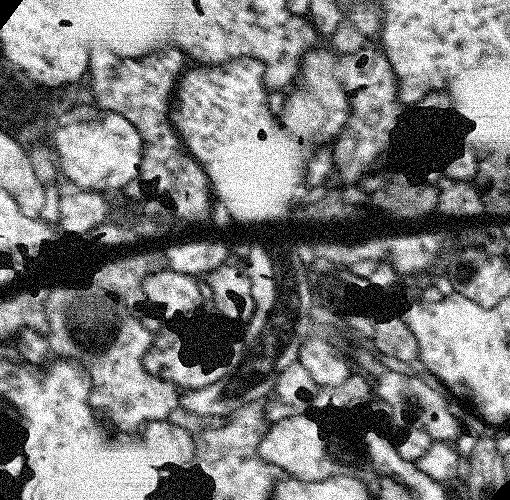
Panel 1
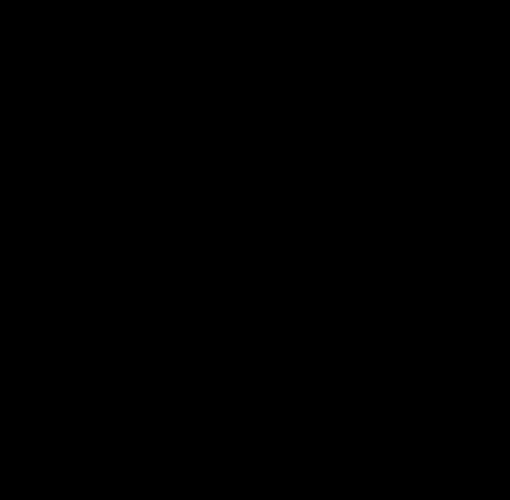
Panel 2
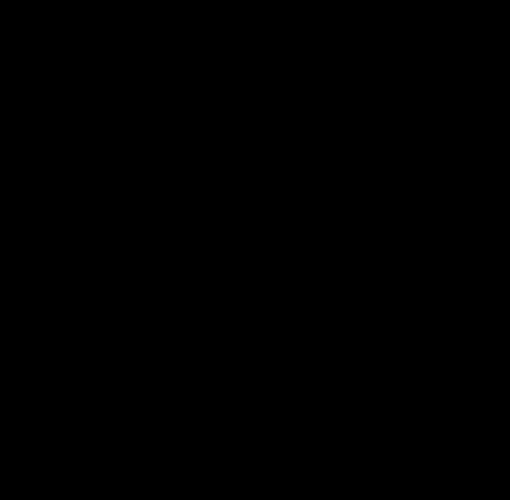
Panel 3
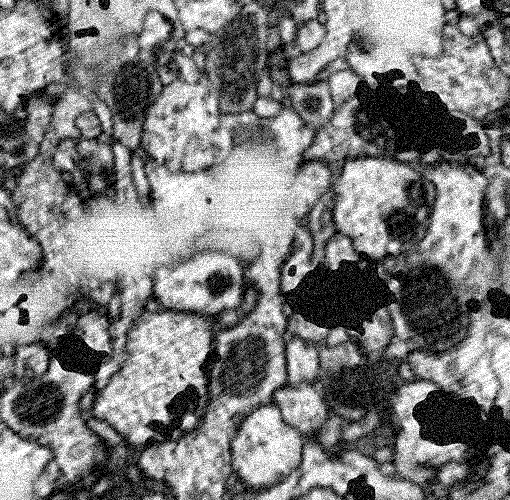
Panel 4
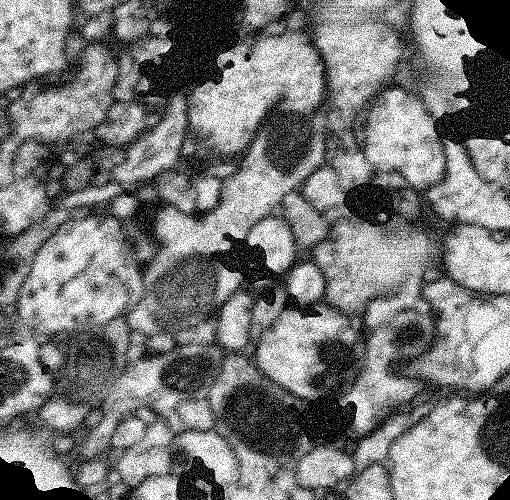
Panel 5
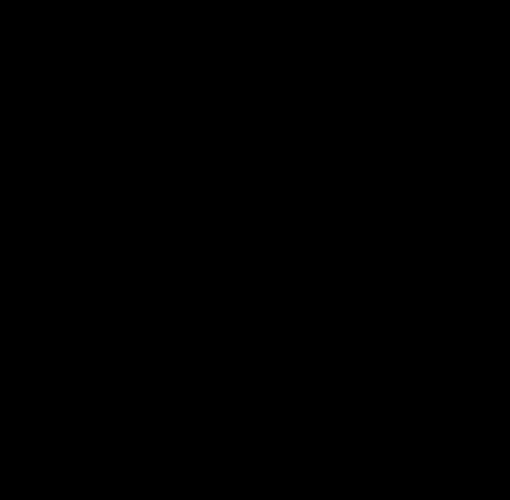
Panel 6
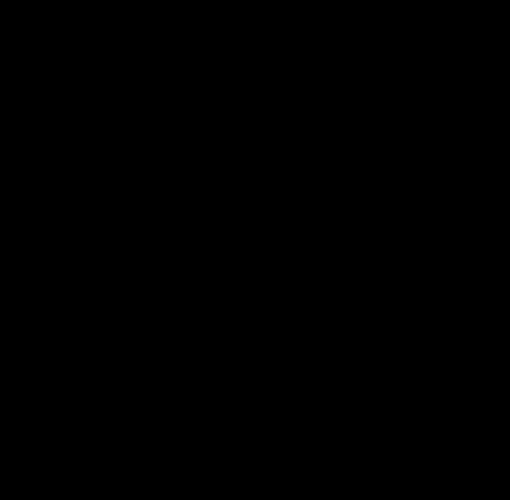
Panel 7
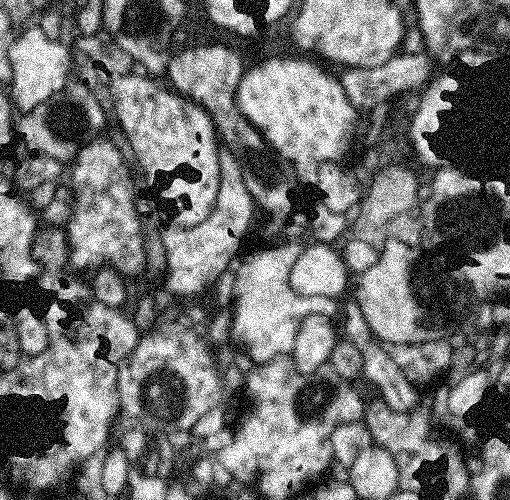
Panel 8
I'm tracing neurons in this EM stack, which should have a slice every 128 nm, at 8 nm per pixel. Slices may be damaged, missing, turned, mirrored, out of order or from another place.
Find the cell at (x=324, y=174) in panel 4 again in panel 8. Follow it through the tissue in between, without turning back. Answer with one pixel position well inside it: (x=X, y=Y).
(x=316, y=337)

